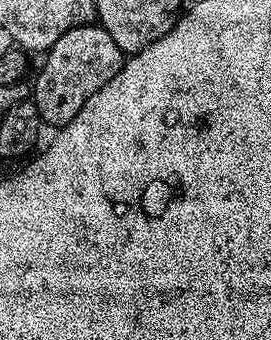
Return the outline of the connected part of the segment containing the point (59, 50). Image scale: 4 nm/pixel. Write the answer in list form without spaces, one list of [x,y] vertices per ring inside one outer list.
[[[98,23],[82,24],[80,28],[61,34],[61,38],[57,38],[57,42],[53,42],[53,46],[48,48],[42,57],[43,65],[40,66],[39,77],[35,80],[33,99],[39,111],[40,121],[44,125],[52,124],[52,129],[55,130],[61,130],[66,124],[73,122],[73,118],[77,118],[85,102],[89,102],[89,98],[93,98],[93,94],[97,94],[101,86],[109,83],[123,69],[124,59],[125,53],[117,46],[117,42],[113,42],[113,38],[109,38],[107,31],[99,27]]]

